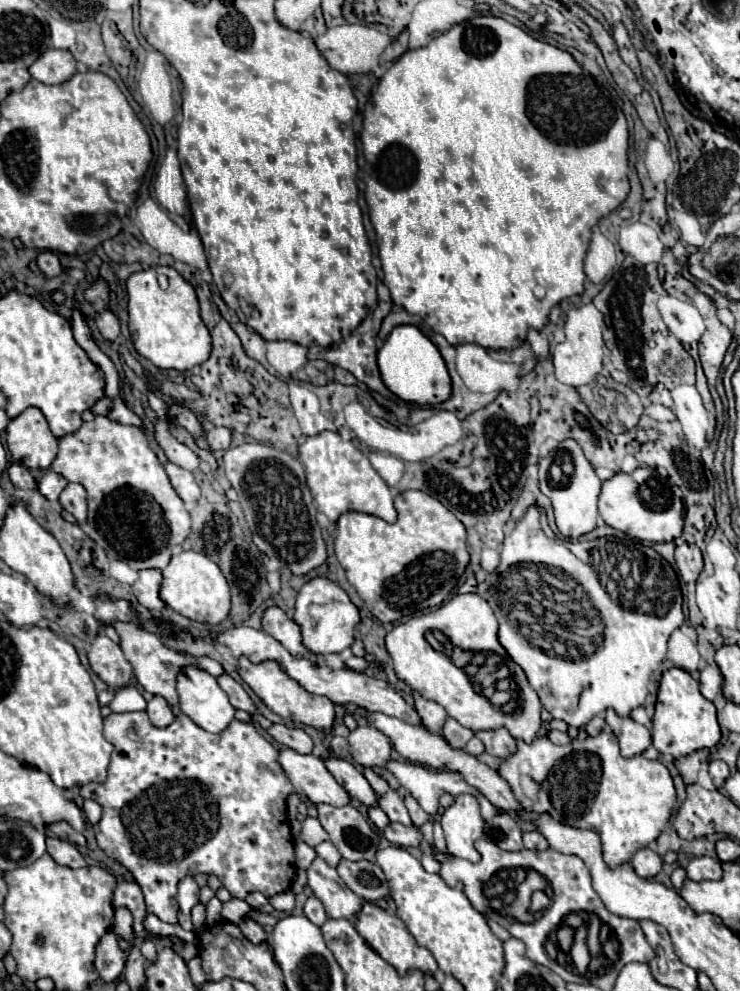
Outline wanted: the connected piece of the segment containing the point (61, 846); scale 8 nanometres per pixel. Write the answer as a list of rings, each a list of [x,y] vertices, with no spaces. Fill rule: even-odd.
[[[49,837],[47,839],[47,853],[59,863],[59,865],[65,865],[65,867],[71,867],[71,869],[79,869],[79,867],[87,867],[87,861],[83,859],[83,855],[79,853],[79,847],[69,843],[69,841],[63,841],[59,837]]]

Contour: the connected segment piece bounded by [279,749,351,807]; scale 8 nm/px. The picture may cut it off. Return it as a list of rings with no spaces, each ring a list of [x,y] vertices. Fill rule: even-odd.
[[[283,749],[279,761],[295,791],[307,795],[313,803],[329,803],[335,807],[351,803],[345,787],[335,781],[335,777],[327,771],[325,763],[319,757],[301,755],[293,749]]]

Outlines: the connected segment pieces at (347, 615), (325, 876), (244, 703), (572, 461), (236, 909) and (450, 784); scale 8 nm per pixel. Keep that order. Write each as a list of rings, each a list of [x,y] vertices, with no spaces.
[[[315,577],[307,581],[295,603],[295,615],[293,619],[299,623],[303,633],[303,645],[313,651],[315,655],[327,655],[327,653],[341,653],[343,649],[351,647],[355,639],[355,629],[361,623],[361,615],[357,605],[349,599],[349,595],[331,579]]]
[[[317,857],[313,859],[311,867],[307,869],[309,887],[313,889],[315,897],[325,905],[325,911],[329,917],[339,919],[353,919],[353,915],[361,909],[361,897],[353,895],[345,883],[341,883],[341,877],[337,875],[337,869],[327,865],[325,859]]]
[[[223,673],[221,677],[217,677],[217,681],[219,681],[221,689],[229,695],[229,701],[231,701],[231,705],[235,709],[243,709],[249,715],[255,715],[257,713],[257,705],[251,701],[251,697],[247,695],[247,691],[235,679],[231,679],[227,673]]]
[[[565,439],[539,461],[539,485],[541,491],[551,499],[555,509],[555,523],[561,535],[569,539],[579,539],[581,535],[595,529],[597,521],[597,497],[601,491],[601,479],[597,477],[593,465],[583,455],[575,439]]]
[[[231,899],[223,905],[221,909],[221,919],[223,921],[229,921],[229,923],[241,923],[241,919],[245,917],[245,913],[249,911],[251,907],[243,901],[243,899]]]
[[[389,761],[387,769],[391,773],[395,773],[395,777],[399,779],[399,783],[419,801],[419,805],[423,807],[425,813],[435,815],[437,807],[439,807],[439,797],[441,793],[451,793],[451,795],[459,795],[459,793],[471,793],[479,799],[481,805],[481,815],[485,821],[489,821],[493,815],[499,813],[499,809],[495,809],[485,797],[479,795],[479,791],[475,791],[473,787],[469,787],[459,773],[451,773],[451,771],[433,771],[427,769],[423,765],[413,765],[413,763],[399,763],[399,761]]]

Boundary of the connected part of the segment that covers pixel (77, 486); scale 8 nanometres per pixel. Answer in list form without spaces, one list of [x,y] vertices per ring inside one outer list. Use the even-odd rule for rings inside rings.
[[[69,483],[61,493],[61,505],[65,511],[75,515],[77,523],[81,525],[87,519],[87,491],[81,483]]]

